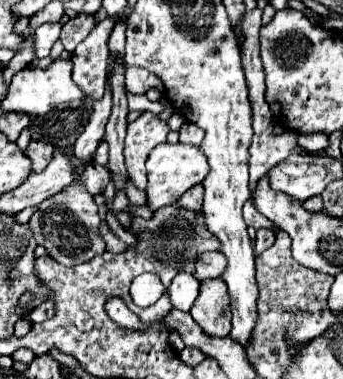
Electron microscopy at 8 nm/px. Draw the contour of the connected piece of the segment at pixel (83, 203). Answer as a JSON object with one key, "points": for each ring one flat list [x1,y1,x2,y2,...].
{"points":[[71,183,69,187,65,187,63,193,45,199,39,205,39,211,35,211,35,215,31,217,29,225,37,243,43,245,47,253,61,265,73,267,105,251,105,241,99,235,101,217,97,213,97,203,81,183]]}

